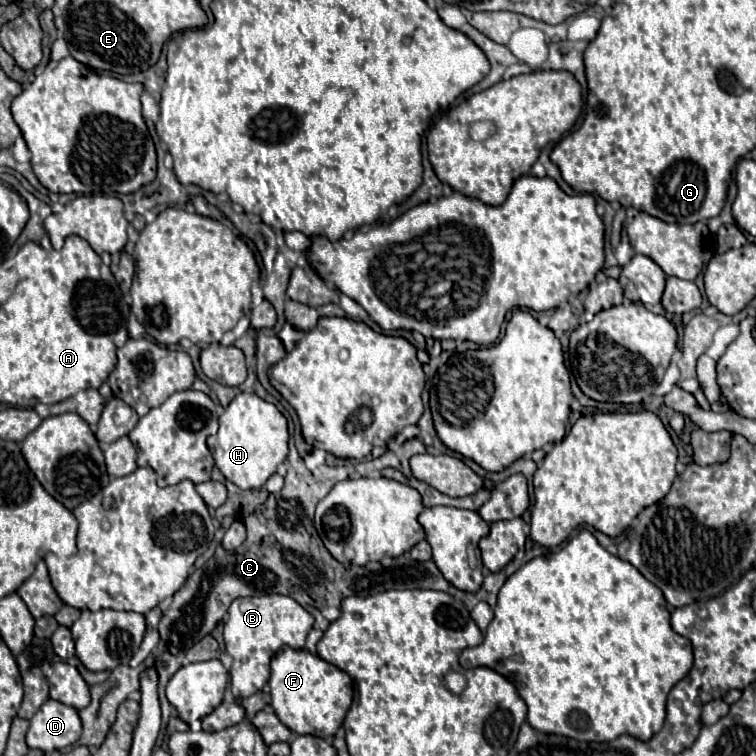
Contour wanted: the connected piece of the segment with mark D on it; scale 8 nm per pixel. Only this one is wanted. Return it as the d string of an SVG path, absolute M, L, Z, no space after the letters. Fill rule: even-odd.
M48 699L40 711L30 719L26 743L30 749L44 753L60 751L80 739L82 723L78 711L62 705L60 701Z

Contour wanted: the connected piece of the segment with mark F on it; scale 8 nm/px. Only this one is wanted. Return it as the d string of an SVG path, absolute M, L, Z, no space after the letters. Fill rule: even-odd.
M282 647L272 657L268 685L272 689L270 705L290 731L298 735L318 735L324 739L334 737L342 727L354 697L354 683L344 671L322 661L318 655L304 649L294 651L290 647Z

